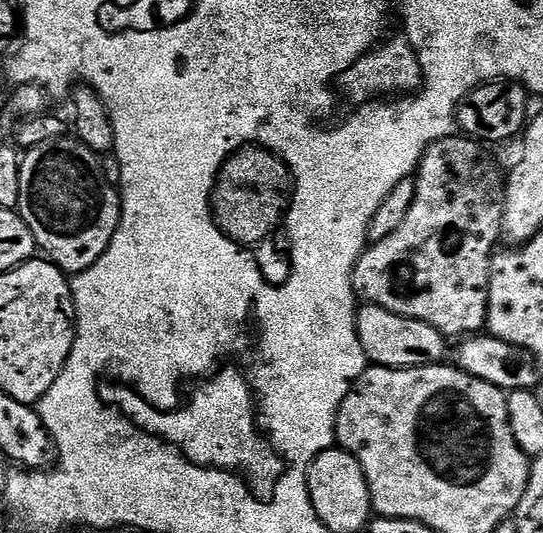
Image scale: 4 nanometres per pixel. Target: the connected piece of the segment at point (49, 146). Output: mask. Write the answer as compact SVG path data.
M75 137L42 141L42 145L34 145L23 152L20 176L22 197L18 210L22 221L30 225L30 233L34 233L37 248L69 276L90 269L90 265L106 253L120 224L120 193L103 177L101 156Z

